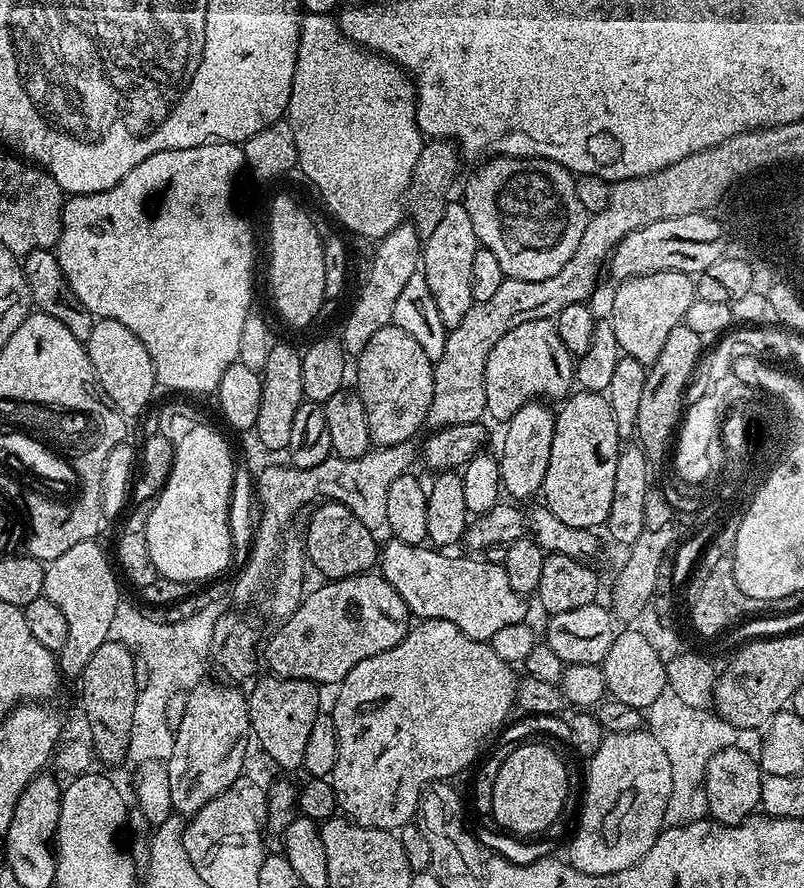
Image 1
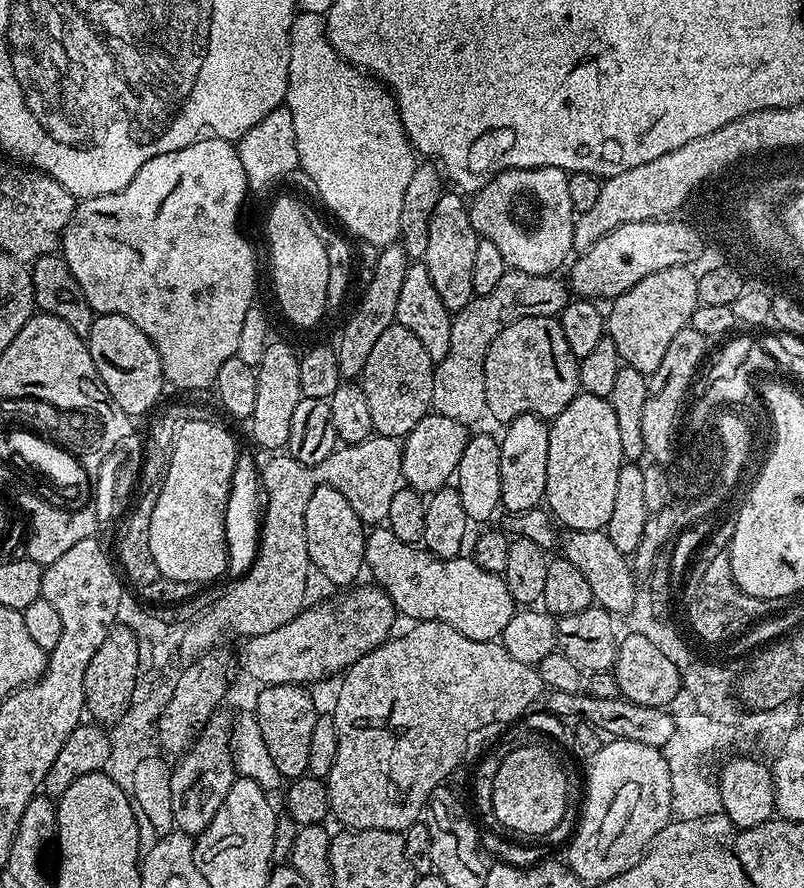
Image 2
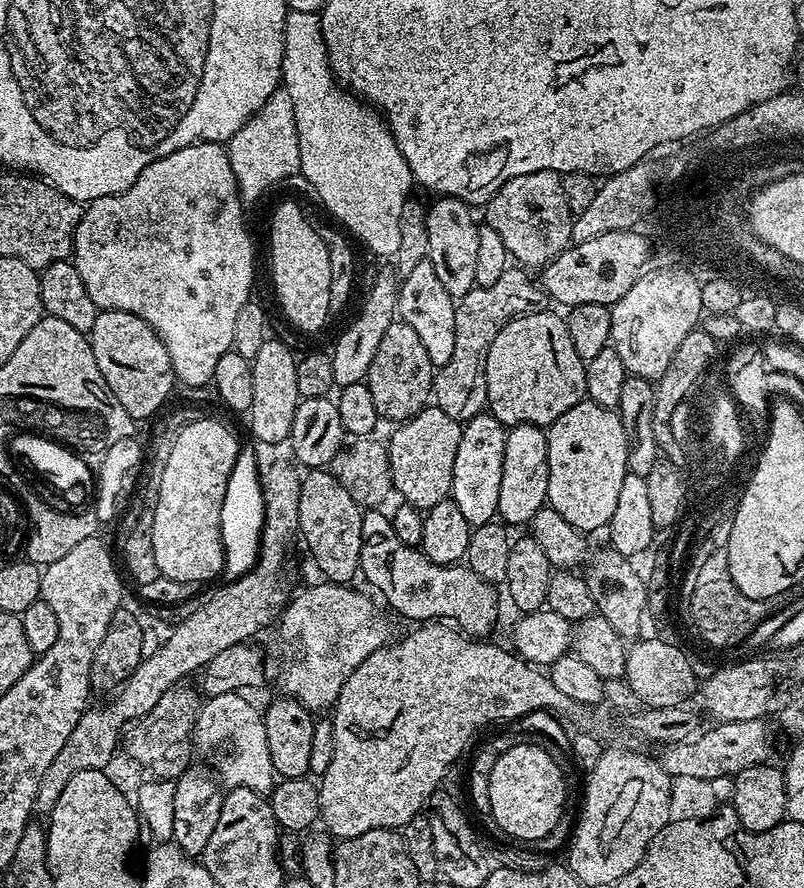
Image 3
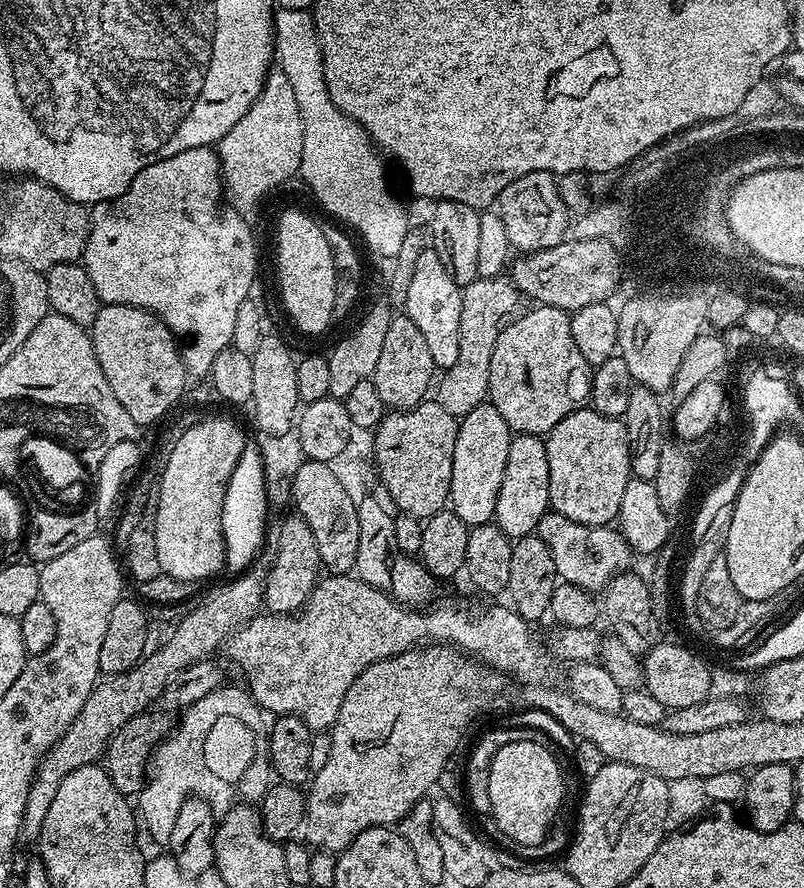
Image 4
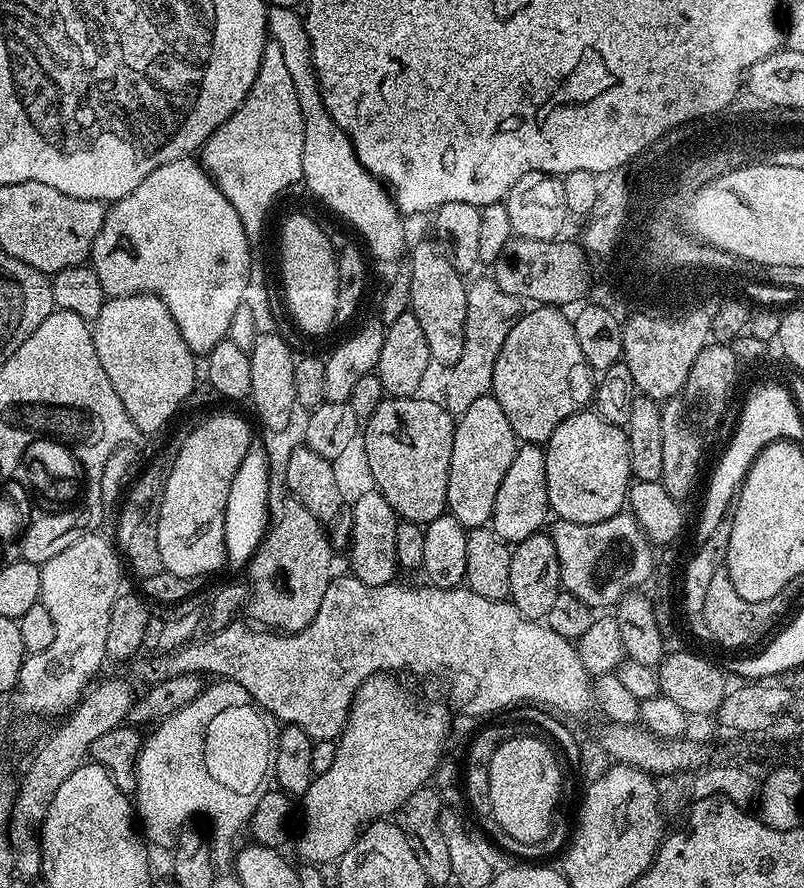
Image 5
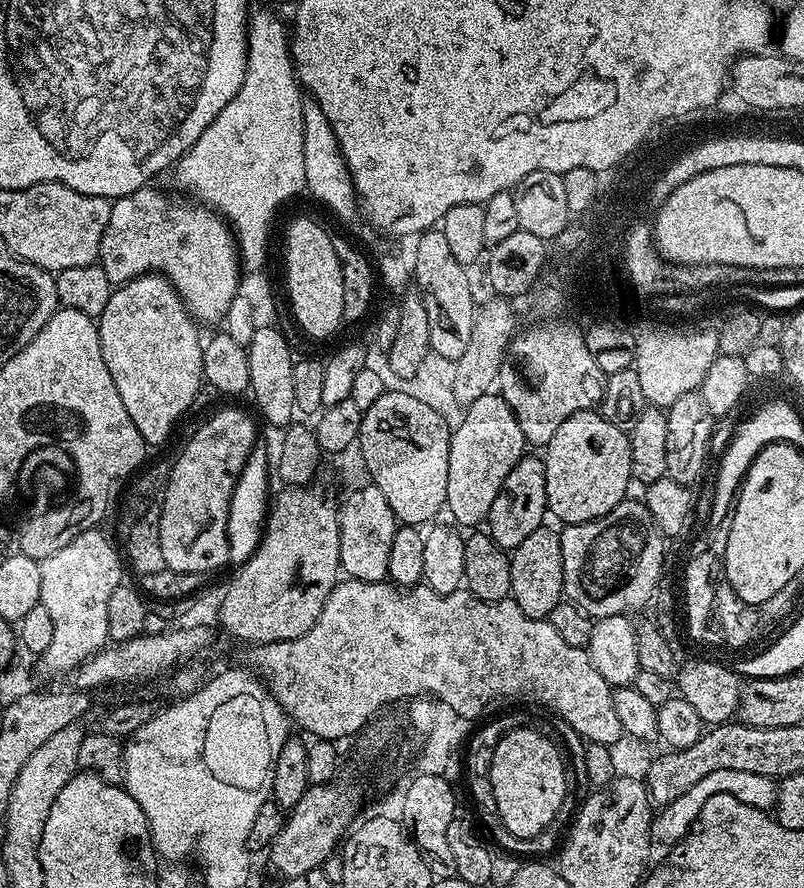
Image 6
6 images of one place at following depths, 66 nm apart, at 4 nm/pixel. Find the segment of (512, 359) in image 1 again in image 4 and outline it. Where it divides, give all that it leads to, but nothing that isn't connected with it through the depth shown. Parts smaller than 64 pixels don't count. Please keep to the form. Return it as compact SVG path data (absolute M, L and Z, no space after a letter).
M545 304L532 306L532 309L521 311L498 334L498 342L494 342L494 355L490 357L490 386L488 400L506 418L506 426L510 426L513 433L522 436L547 437L548 433L562 422L571 412L585 407L592 394L590 366L578 354L578 346L574 346L574 338L570 334L569 313L560 308L551 308Z

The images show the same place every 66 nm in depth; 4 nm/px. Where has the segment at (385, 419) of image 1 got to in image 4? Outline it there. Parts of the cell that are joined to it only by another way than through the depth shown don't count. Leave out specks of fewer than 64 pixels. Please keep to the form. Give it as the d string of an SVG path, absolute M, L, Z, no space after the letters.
M403 314L393 315L390 330L386 330L386 339L382 341L382 355L378 358L378 366L374 366L372 381L378 389L385 409L407 410L415 404L425 403L428 387L433 387L434 376L437 371L434 358L430 358L430 350L422 339L418 326L410 322L410 318Z

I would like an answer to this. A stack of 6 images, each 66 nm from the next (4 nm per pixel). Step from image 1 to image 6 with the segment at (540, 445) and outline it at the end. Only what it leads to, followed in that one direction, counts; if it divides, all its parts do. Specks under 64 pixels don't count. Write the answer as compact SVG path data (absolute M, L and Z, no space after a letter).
M525 454L518 466L506 474L506 482L502 482L502 490L498 490L498 498L494 498L494 506L488 511L486 531L499 548L511 550L534 534L534 530L545 523L544 516L548 515L546 466L539 455Z

